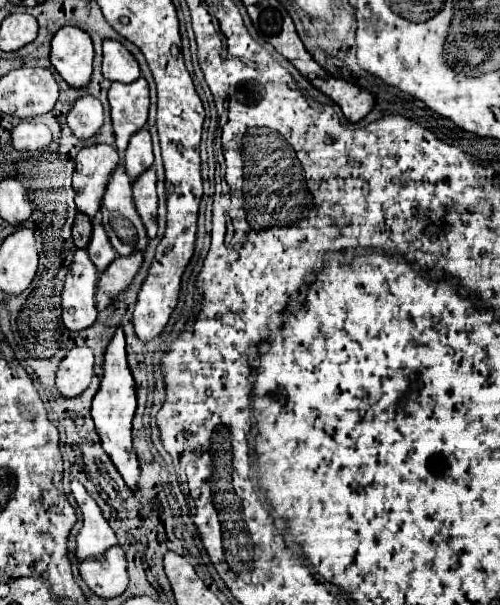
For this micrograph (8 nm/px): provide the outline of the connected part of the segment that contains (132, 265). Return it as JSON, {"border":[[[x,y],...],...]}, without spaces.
{"border":[[[131,253],[131,257],[117,257],[105,271],[99,273],[97,285],[97,309],[103,311],[113,297],[129,287],[133,277],[141,267],[141,253]]]}

